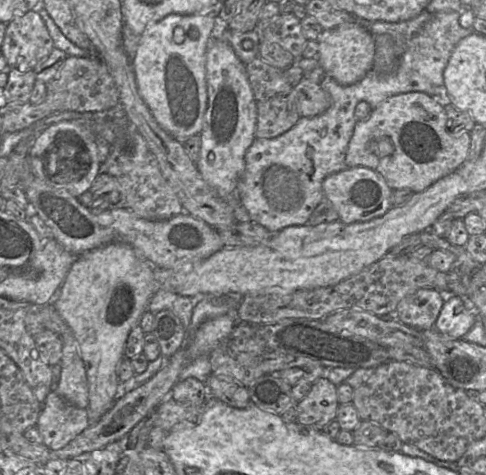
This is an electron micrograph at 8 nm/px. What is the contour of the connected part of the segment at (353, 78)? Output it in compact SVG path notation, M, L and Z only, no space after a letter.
M361 21L341 24L333 29L323 29L318 38L319 60L325 73L343 86L355 84L373 69L375 57L374 35Z

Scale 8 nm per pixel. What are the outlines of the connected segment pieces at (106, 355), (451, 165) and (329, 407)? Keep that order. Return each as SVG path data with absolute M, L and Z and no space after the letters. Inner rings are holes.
M112 242L81 254L69 269L52 303L73 332L83 360L88 389L89 403L86 408L89 425L97 422L115 402L118 386L117 363L124 356L124 348L131 329L139 325L144 312L148 311L151 297L159 289L154 276L154 266L141 257L130 245Z
M409 92L389 97L372 109L368 118L356 121L345 164L349 168L362 166L376 171L393 191L409 189L415 194L423 192L467 160L470 132L450 132L448 121L442 102L426 93ZM383 136L390 138L394 152L381 158L370 150L370 143Z
M320 377L311 385L308 395L296 403L296 421L321 431L336 419L339 405L337 386L327 378Z

